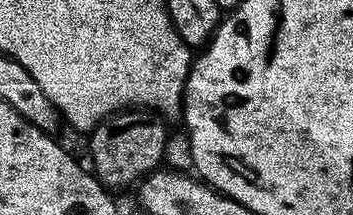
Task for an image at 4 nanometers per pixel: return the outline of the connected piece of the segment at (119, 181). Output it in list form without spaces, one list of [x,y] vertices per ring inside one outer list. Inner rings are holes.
[[[126,109],[110,115],[98,127],[93,128],[88,136],[89,155],[93,158],[92,170],[106,188],[132,188],[162,166],[161,158],[165,155],[165,123],[162,116],[148,109]]]

